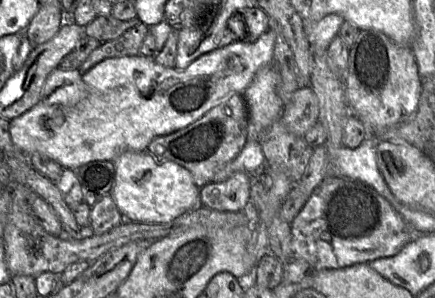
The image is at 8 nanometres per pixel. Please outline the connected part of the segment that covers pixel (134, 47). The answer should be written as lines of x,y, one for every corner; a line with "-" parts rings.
139,23
114,40
102,42
80,65
78,70
85,74
96,64
111,58
133,57
140,54
142,43
150,31
149,26

